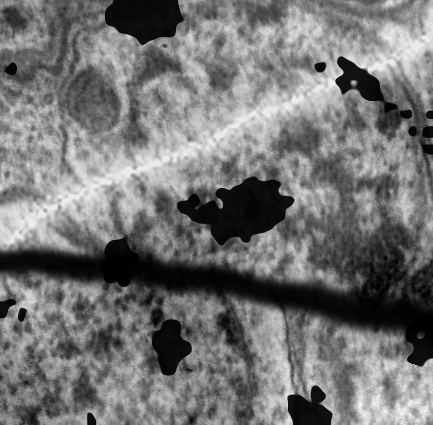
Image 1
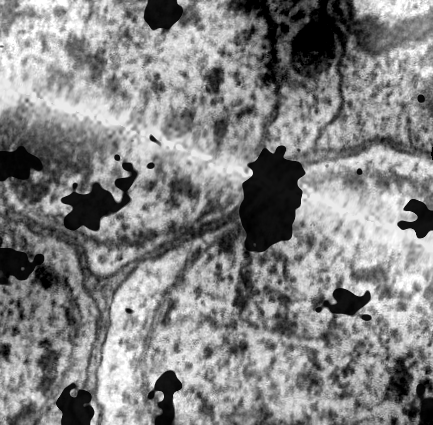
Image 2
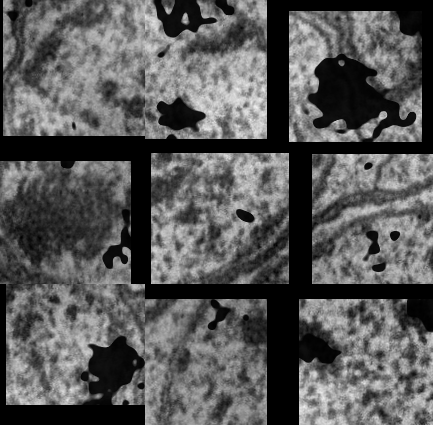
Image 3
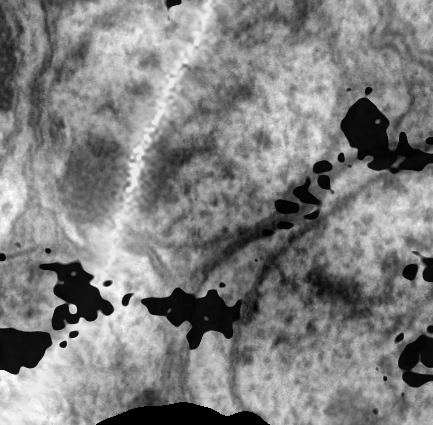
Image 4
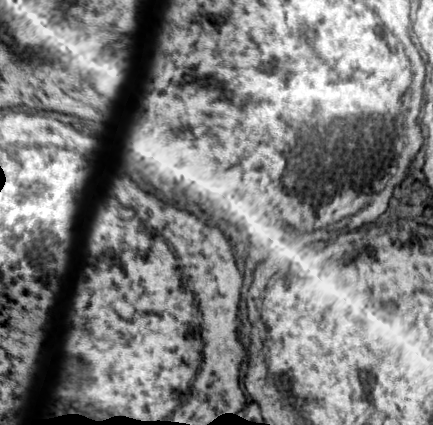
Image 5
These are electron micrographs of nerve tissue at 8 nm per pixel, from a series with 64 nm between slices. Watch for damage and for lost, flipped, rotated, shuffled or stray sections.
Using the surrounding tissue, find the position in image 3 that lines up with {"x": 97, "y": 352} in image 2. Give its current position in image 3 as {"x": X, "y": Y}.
{"x": 142, "y": 374}

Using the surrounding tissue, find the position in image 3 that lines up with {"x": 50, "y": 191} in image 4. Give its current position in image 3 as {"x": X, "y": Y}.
{"x": 3, "y": 217}

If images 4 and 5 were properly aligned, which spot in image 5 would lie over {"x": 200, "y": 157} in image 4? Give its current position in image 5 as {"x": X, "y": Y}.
{"x": 265, "y": 151}

